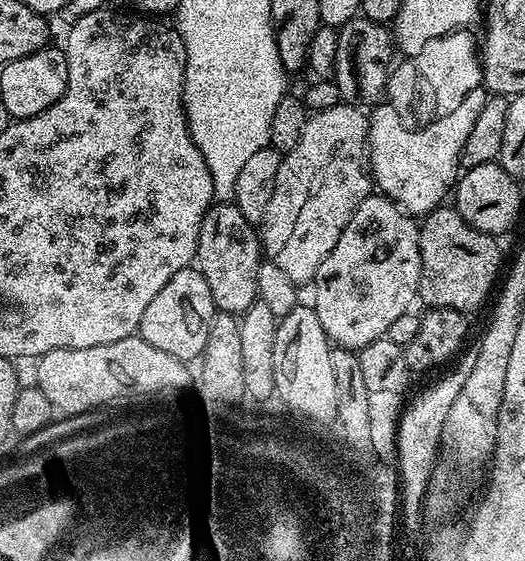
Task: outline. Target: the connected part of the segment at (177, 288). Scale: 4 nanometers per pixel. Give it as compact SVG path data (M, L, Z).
M189 266L178 270L158 295L146 306L146 314L142 314L138 334L150 346L158 346L165 354L182 361L190 361L202 354L207 344L212 320L218 313L216 303L210 298L210 286L206 286L206 278L202 278L200 269Z

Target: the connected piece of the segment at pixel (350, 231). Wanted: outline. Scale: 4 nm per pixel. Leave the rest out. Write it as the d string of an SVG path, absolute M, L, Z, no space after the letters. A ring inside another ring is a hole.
M373 194L367 196L367 198L361 202L358 206L358 210L354 210L354 218L350 218L350 222L346 222L346 230L342 230L342 238L338 238L334 250L330 250L326 262L322 262L322 266L318 266L318 274L314 281L316 293L313 294L310 304L311 307L316 309L318 322L322 322L322 330L328 335L329 341L331 341L333 345L359 350L365 348L370 342L387 337L391 324L395 322L401 314L406 314L413 307L412 303L417 303L421 274L422 254L420 253L420 225L417 217L408 215L403 208L398 207L398 205L388 199L387 196L383 194Z

